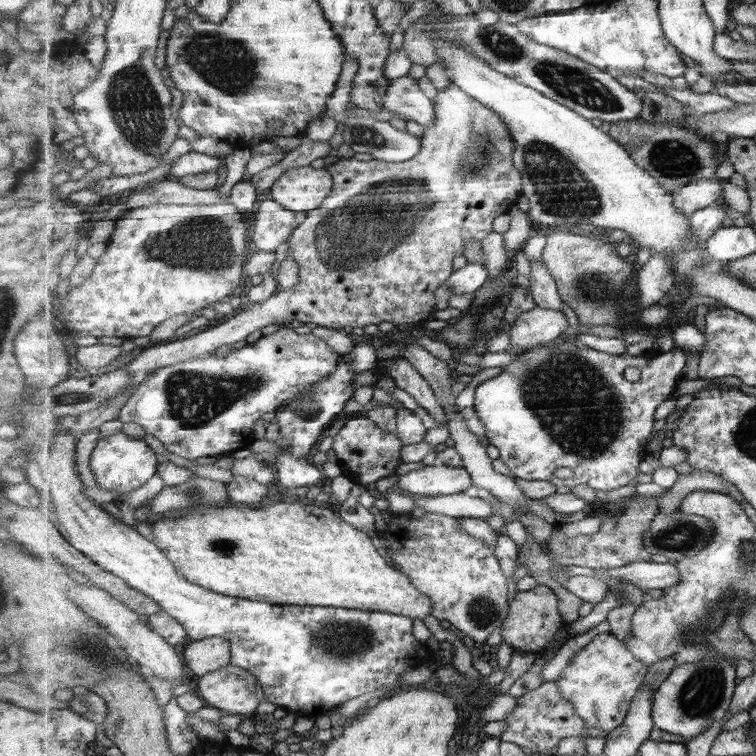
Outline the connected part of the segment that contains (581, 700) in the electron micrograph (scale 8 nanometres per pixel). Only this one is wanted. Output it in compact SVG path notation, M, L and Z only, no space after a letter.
M612 633L593 635L593 639L563 669L563 675L556 682L561 696L575 706L587 728L599 728L603 733L611 733L626 721L631 703L645 682L650 666L643 659L637 659L627 643Z

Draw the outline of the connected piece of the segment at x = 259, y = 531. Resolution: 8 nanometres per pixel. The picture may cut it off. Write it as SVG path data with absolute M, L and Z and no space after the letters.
M295 500L260 506L231 504L181 514L183 516L179 518L159 520L151 526L155 544L189 582L212 592L277 605L343 606L345 609L390 611L391 614L407 615L421 621L433 614L431 600L414 586L409 576L399 572L377 552L369 534L343 521L342 516L329 507L321 508L317 503L305 506Z

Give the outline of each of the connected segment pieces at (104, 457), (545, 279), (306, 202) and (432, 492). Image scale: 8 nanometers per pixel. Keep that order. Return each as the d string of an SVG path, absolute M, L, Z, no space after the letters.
M122 431L100 437L89 462L97 481L96 493L100 496L105 496L109 491L116 491L118 495L132 492L158 474L157 454L153 452L153 448L143 438L131 437Z
M537 260L530 262L530 286L532 292L532 298L536 303L536 306L541 308L562 311L564 300L558 291L555 278L547 269L545 262Z
M313 166L295 167L281 175L271 187L268 197L293 212L317 210L334 189L330 171Z
M436 464L424 465L420 470L400 476L395 490L411 497L437 497L462 494L472 487L474 480L464 467Z

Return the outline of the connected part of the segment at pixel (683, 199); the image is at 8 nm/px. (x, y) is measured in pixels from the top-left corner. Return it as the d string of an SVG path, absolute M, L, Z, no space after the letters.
M719 177L712 179L701 179L683 186L674 192L675 206L683 212L683 214L692 215L698 210L703 210L713 206L718 202L723 194L723 183L719 181Z

